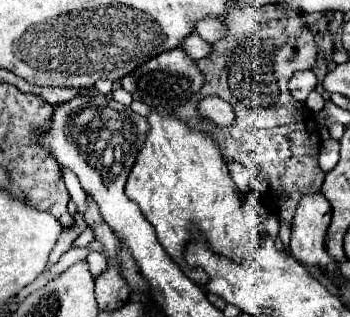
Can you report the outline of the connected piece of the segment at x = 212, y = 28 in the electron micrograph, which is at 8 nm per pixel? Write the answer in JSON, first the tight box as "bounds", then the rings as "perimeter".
{"bounds":[195,17,225,43],"perimeter":[[[207,17],[207,19],[201,19],[201,21],[195,25],[195,33],[197,33],[201,39],[205,39],[207,43],[215,43],[215,41],[223,39],[225,25],[223,25],[219,19]]]}

